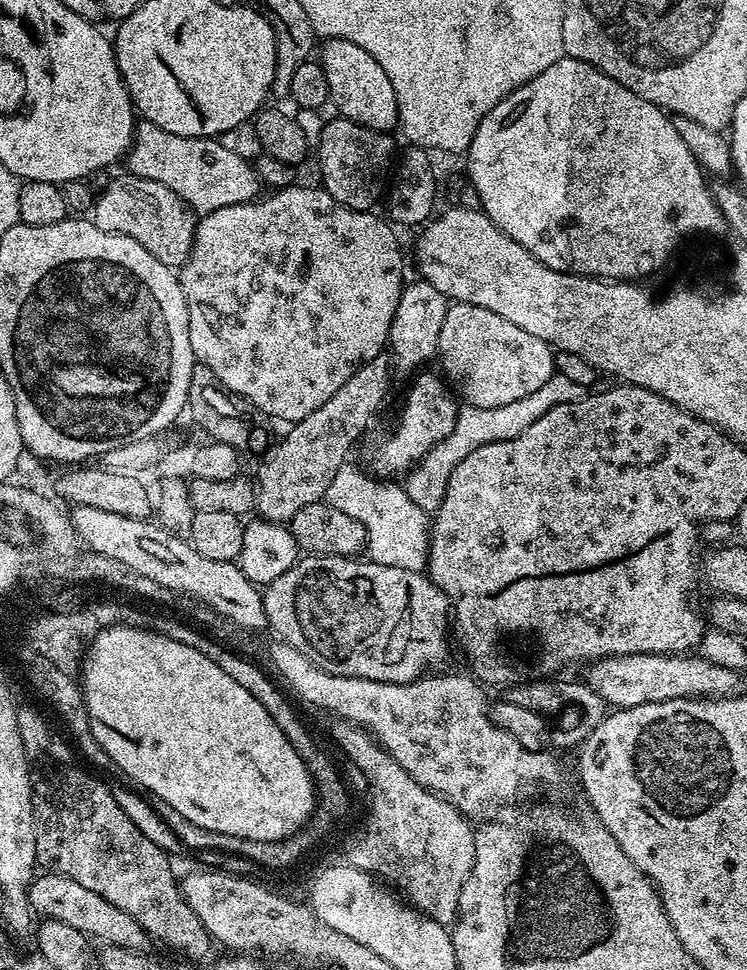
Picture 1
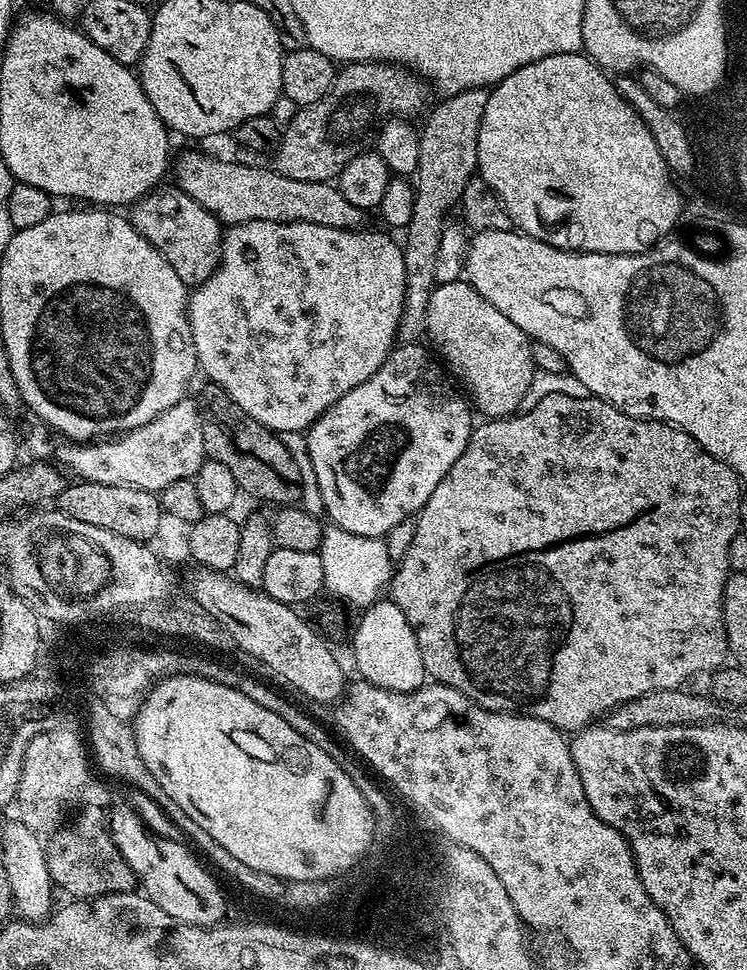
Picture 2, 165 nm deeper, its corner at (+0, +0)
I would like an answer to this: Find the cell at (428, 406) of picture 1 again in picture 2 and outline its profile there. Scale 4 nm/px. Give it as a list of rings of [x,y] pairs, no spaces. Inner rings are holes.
[[[423,343],[400,344],[399,346],[393,347],[391,354],[386,358],[386,362],[375,374],[370,378],[366,378],[366,382],[362,382],[362,386],[354,386],[354,390],[342,394],[342,398],[338,398],[333,402],[312,423],[311,428],[307,429],[308,460],[312,463],[313,472],[311,472],[311,475],[314,477],[318,490],[320,491],[320,500],[324,503],[327,519],[332,519],[329,521],[335,527],[346,530],[350,534],[384,538],[387,537],[390,530],[394,530],[394,526],[398,526],[406,519],[415,517],[420,509],[424,507],[425,502],[430,498],[430,494],[434,494],[434,486],[438,486],[438,482],[442,482],[442,478],[446,478],[450,466],[454,466],[454,462],[458,462],[458,458],[462,458],[462,450],[466,450],[466,442],[470,442],[470,438],[472,437],[474,427],[472,416],[474,417],[474,412],[470,407],[469,401],[459,391],[456,393],[452,389],[453,381],[446,375],[441,361],[427,347],[425,347],[426,349],[424,347],[425,345]]]

